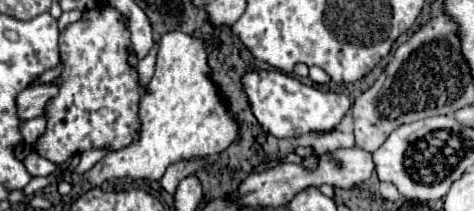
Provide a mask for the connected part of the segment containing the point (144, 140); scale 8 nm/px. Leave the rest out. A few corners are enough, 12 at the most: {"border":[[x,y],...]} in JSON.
{"border":[[161,37],[141,129],[85,173],[159,181],[215,157],[237,125],[211,81],[209,43]]}

